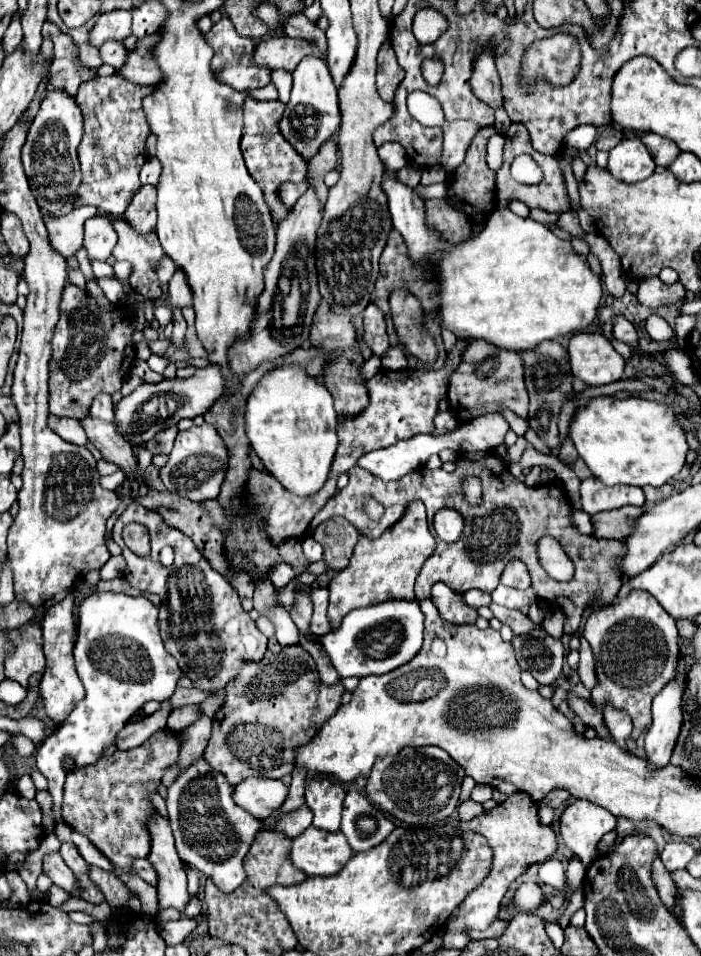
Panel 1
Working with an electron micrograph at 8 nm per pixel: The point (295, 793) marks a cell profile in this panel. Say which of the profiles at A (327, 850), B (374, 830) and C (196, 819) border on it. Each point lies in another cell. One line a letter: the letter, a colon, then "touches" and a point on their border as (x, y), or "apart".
A: apart
B: apart
C: apart

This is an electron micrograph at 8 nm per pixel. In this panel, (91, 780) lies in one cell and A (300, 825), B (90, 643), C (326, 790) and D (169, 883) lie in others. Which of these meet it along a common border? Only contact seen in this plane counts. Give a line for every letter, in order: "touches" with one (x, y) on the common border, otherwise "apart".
A: apart
B: touches (62, 800)
C: apart
D: touches (147, 832)

